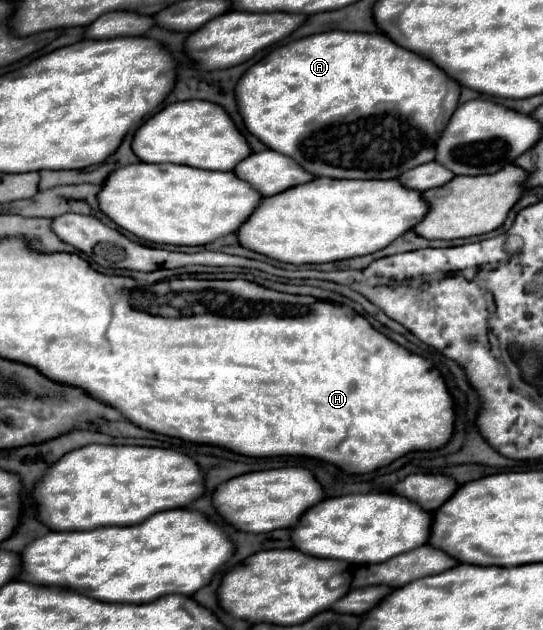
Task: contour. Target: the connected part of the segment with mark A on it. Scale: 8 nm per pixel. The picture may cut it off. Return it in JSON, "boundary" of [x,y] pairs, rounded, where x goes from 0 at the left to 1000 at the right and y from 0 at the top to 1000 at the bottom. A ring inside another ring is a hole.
{"boundary":[[[613,48],[613,51],[591,51],[591,54],[576,54],[576,57],[562,57],[540,67],[529,67],[521,73],[503,76],[484,95],[477,95],[473,102],[466,102],[436,130],[433,137],[433,156],[436,156],[436,168],[440,168],[440,181],[448,187],[451,203],[473,216],[492,235],[503,235],[506,241],[517,241],[525,248],[540,248],[540,254],[547,254],[547,260],[554,260],[554,267],[562,267],[565,273],[576,273],[580,279],[602,279],[602,283],[672,283],[672,286],[716,286],[716,283],[731,283],[742,273],[786,260],[801,251],[801,225],[812,213],[812,206],[820,206],[831,181],[842,171],[845,162],[845,133],[838,127],[831,127],[820,114],[812,114],[797,98],[775,92],[772,86],[746,79],[738,73],[731,73],[724,63],[716,63],[705,54],[669,54],[669,51],[628,51],[628,48]]]}

